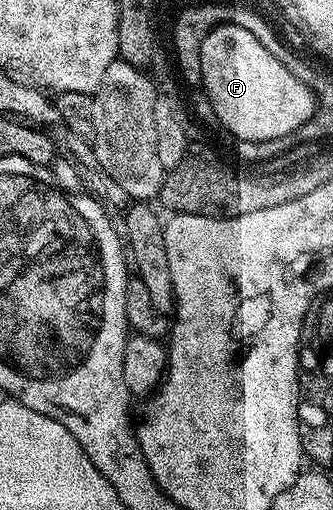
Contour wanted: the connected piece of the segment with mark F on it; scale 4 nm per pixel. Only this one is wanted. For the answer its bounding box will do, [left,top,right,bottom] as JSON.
[200,24,316,142]

